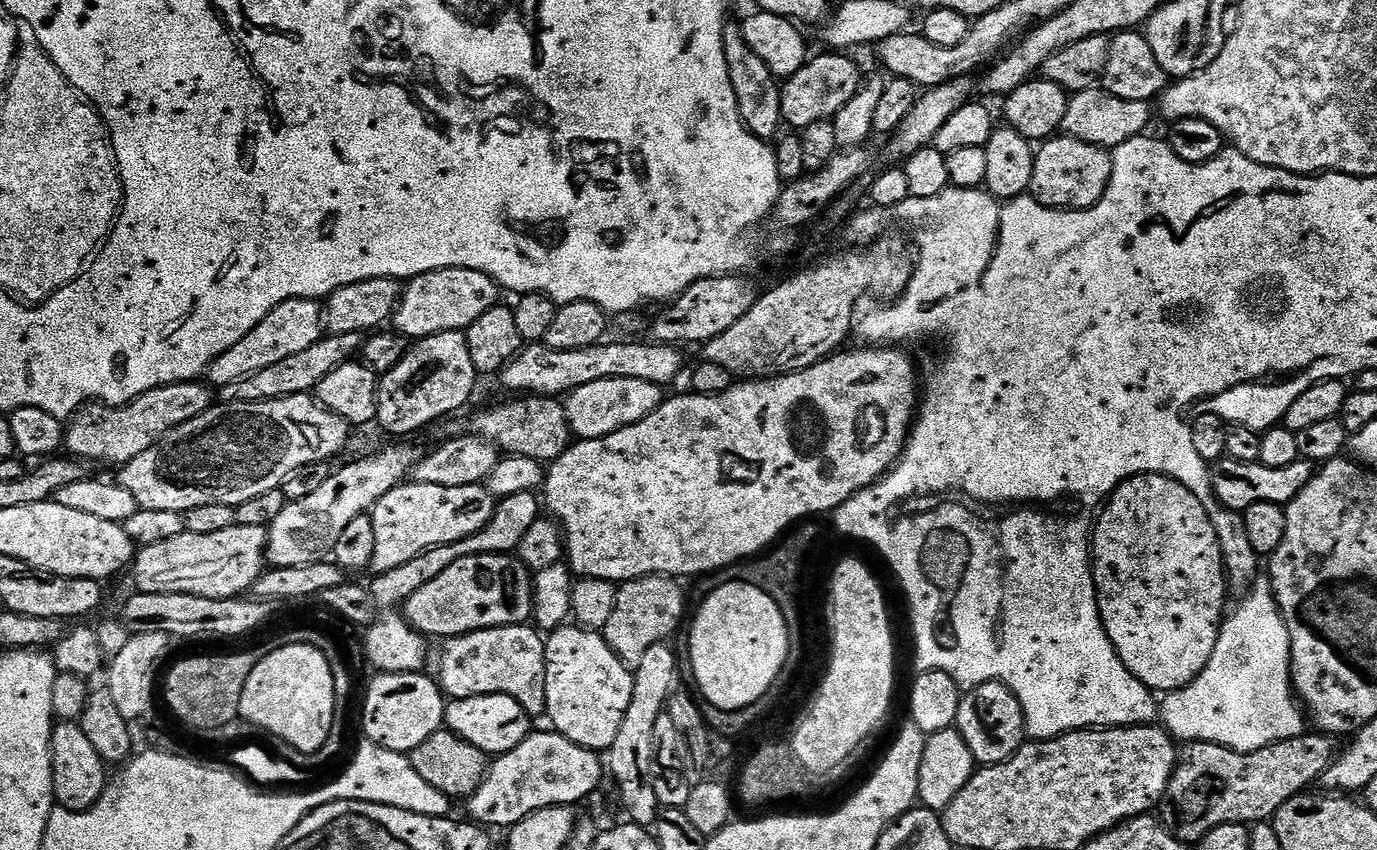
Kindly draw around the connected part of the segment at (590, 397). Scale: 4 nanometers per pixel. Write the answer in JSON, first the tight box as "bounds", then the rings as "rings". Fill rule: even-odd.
{"bounds":[567,378,666,440],"rings":[[[630,378],[590,382],[590,386],[582,386],[567,397],[568,426],[572,429],[573,437],[580,440],[603,440],[658,411],[666,399],[664,392],[661,385]]]}

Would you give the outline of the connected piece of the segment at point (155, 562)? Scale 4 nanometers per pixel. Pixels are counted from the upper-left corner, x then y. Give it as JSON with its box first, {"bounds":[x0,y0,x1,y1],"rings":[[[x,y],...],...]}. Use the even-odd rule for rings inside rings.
{"bounds":[135,526,268,598],"rings":[[[242,526],[220,530],[218,534],[194,534],[185,530],[178,538],[166,542],[145,544],[135,553],[136,588],[150,594],[194,594],[202,598],[230,598],[247,593],[266,568],[266,549],[268,547],[268,528]]]}

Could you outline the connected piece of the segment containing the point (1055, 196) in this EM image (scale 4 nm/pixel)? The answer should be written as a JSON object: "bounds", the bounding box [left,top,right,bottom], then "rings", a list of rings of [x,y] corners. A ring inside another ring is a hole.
{"bounds":[1031,134,1114,210],"rings":[[[1060,134],[1039,145],[1031,191],[1034,193],[1034,199],[1047,208],[1061,210],[1094,208],[1108,192],[1113,167],[1114,156],[1109,149],[1087,144],[1074,136]]]}

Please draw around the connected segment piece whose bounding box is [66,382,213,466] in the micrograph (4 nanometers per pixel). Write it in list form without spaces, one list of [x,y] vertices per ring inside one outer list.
[[[185,382],[157,388],[139,396],[131,404],[105,406],[99,402],[89,403],[71,417],[66,428],[66,452],[80,462],[93,460],[96,464],[128,464],[138,454],[151,452],[161,442],[167,441],[175,428],[196,420],[212,404],[213,389],[204,382]]]

